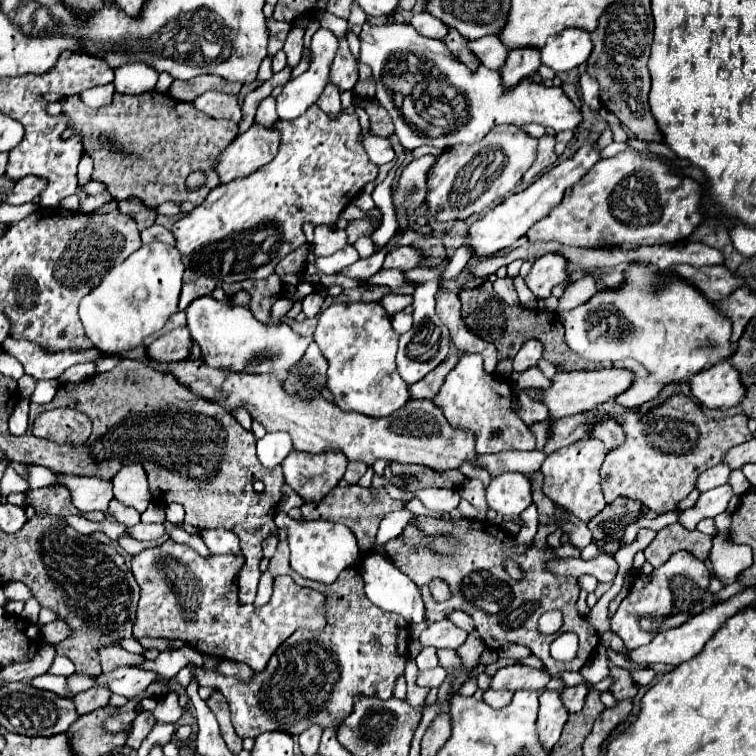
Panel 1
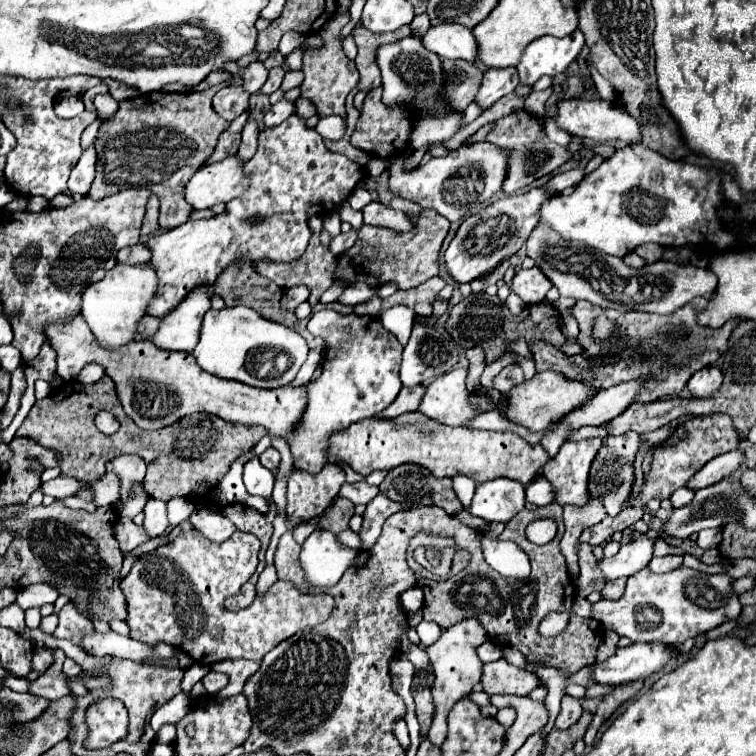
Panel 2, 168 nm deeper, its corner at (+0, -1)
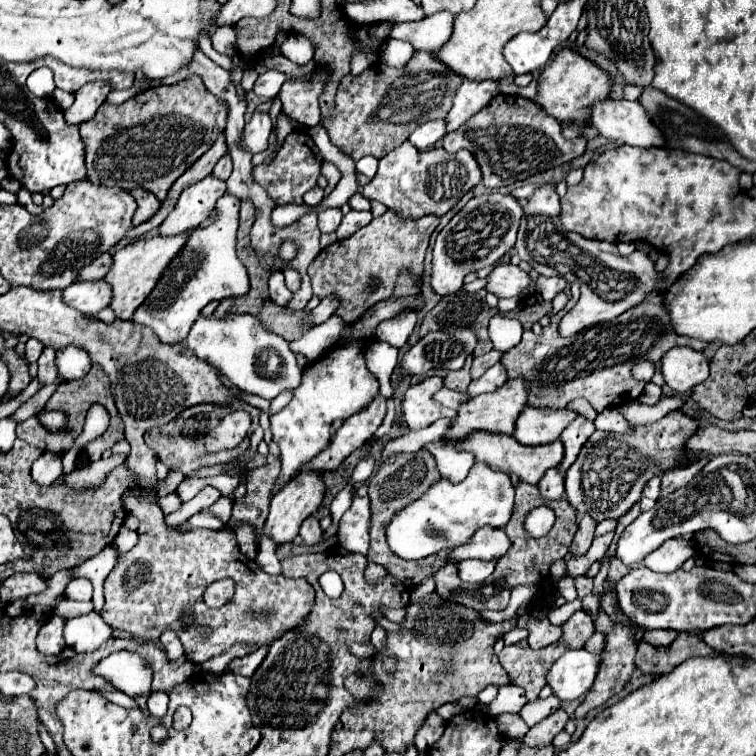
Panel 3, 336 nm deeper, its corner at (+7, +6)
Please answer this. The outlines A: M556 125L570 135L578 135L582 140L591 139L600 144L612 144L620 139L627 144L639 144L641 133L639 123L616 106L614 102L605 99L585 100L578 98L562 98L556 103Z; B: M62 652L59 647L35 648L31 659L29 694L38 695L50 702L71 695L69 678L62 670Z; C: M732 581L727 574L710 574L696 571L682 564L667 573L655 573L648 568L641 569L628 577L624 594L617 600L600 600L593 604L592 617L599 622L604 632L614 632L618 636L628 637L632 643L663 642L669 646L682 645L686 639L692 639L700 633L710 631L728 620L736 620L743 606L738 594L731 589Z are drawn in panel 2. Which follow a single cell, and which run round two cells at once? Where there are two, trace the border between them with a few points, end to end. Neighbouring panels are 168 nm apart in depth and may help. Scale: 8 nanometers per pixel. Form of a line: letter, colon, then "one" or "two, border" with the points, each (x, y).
A: one
B: two, border (49, 647), (48, 649), (54, 660), (44, 672), (39, 675), (32, 675)
C: one

